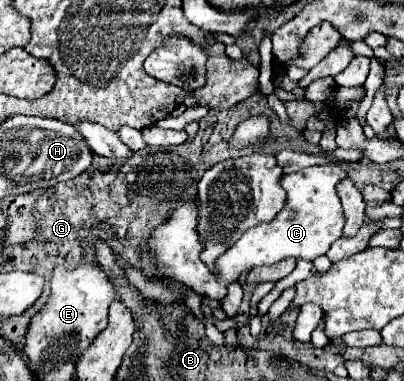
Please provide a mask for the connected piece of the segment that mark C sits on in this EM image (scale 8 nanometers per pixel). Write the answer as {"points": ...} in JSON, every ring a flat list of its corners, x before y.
{"points":[[313,165,305,167,305,171,281,175,279,183,287,191,285,207,273,221,259,223,247,229,235,245,231,245,221,257,217,257,215,271,211,271,199,257,205,249,205,243,197,233,201,203,197,197,193,197,187,203,181,203,177,209,173,209,163,223,153,227,151,237,147,241,149,261,155,265,157,275,189,285,201,297,223,301,227,295,227,287,231,283,237,283,241,275,251,267,273,265,287,257,301,257,313,261,315,257,327,253,327,247,343,235,345,213,341,207,341,199,335,191,335,185,343,177,345,171,337,165]]}

